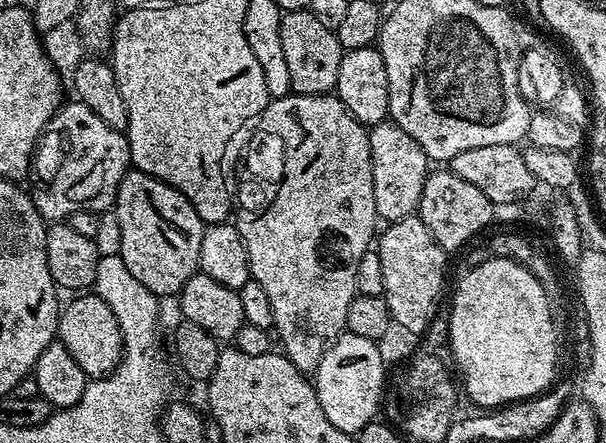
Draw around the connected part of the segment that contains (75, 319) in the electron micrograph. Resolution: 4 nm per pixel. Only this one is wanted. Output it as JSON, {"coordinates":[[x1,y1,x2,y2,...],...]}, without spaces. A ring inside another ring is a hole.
{"coordinates":[[76,295,72,302,65,304,60,311,58,339,74,355,74,363,90,379,107,377,120,365,124,355,124,336,118,327,114,311,100,297,95,295]]}

